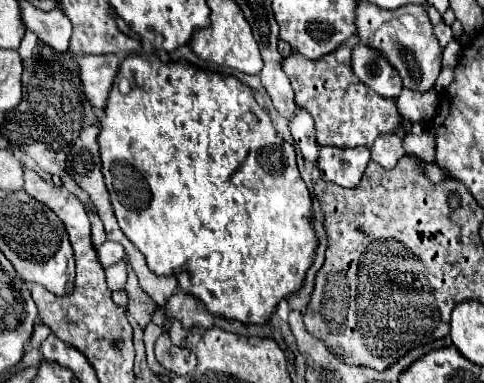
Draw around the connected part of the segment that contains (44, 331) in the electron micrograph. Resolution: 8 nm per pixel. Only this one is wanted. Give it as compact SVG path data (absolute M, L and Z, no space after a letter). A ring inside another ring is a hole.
M37 322L37 324L35 324L35 332L33 332L33 336L31 336L31 344L33 344L33 348L39 348L41 342L43 342L49 334L51 334L51 330L49 330L45 324Z

